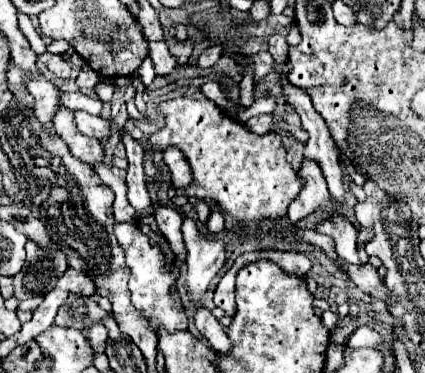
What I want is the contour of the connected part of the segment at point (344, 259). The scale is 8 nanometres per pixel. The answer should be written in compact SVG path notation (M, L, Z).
M332 216L326 222L318 224L316 232L332 236L332 240L336 244L336 254L338 254L338 262L340 264L344 264L344 266L348 266L348 264L362 266L362 262L358 258L358 252L356 252L358 232L354 230L354 226L346 218Z

